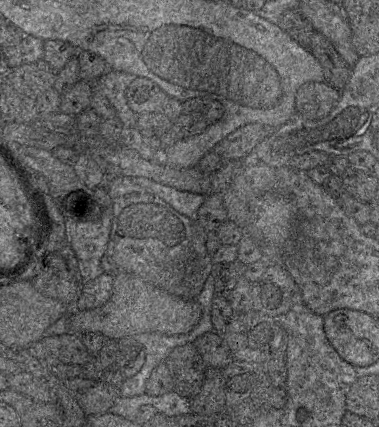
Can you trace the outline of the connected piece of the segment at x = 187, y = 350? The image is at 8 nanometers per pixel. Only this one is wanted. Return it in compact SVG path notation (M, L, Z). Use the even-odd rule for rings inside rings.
M193 343L175 346L164 356L173 381L173 391L181 397L191 399L202 385L206 367Z

